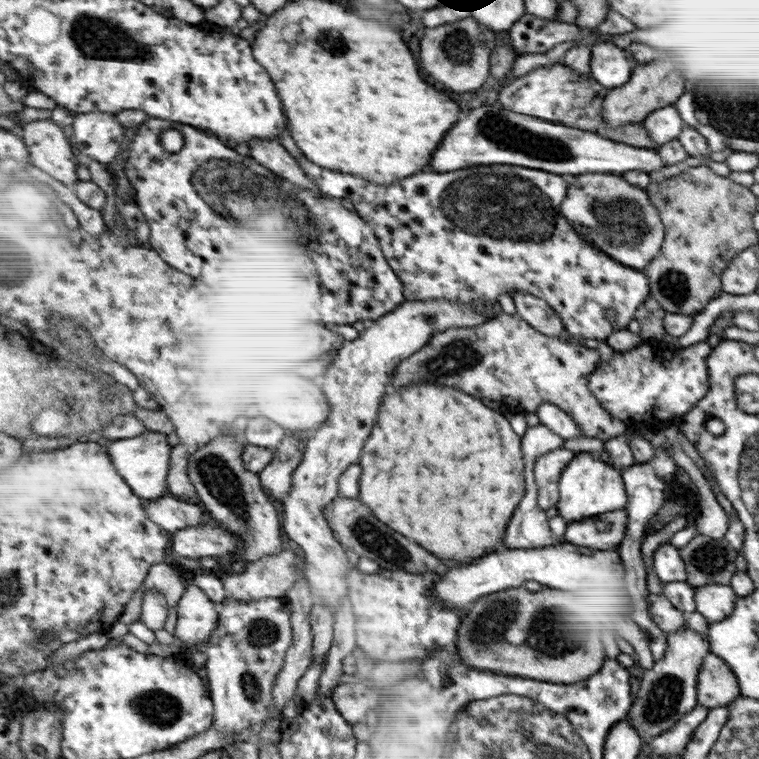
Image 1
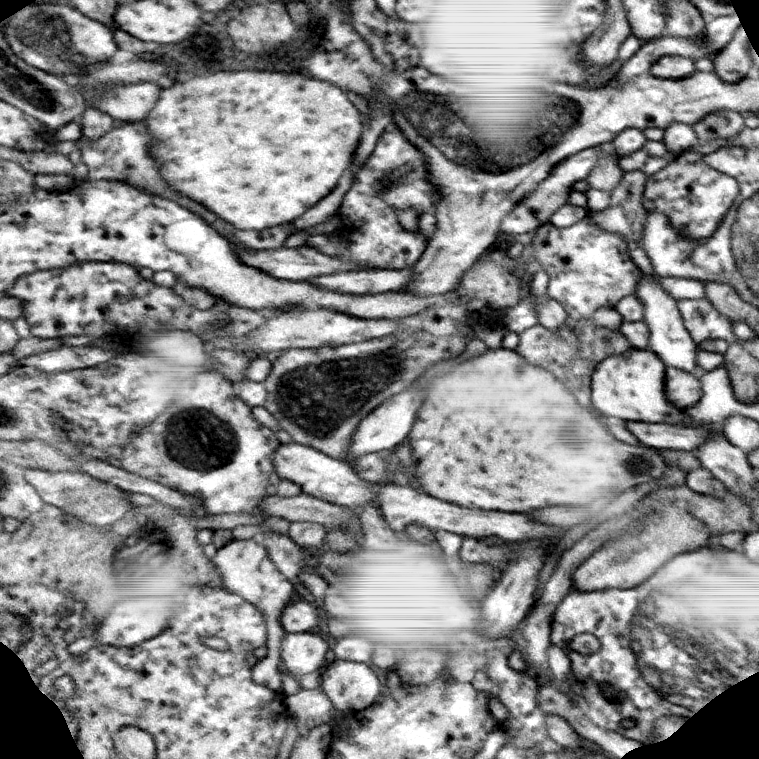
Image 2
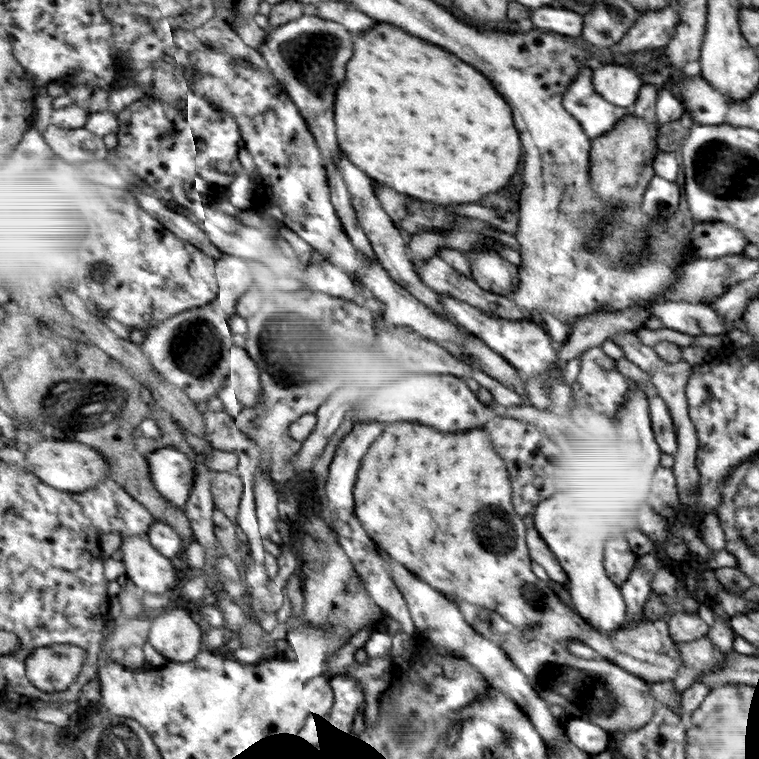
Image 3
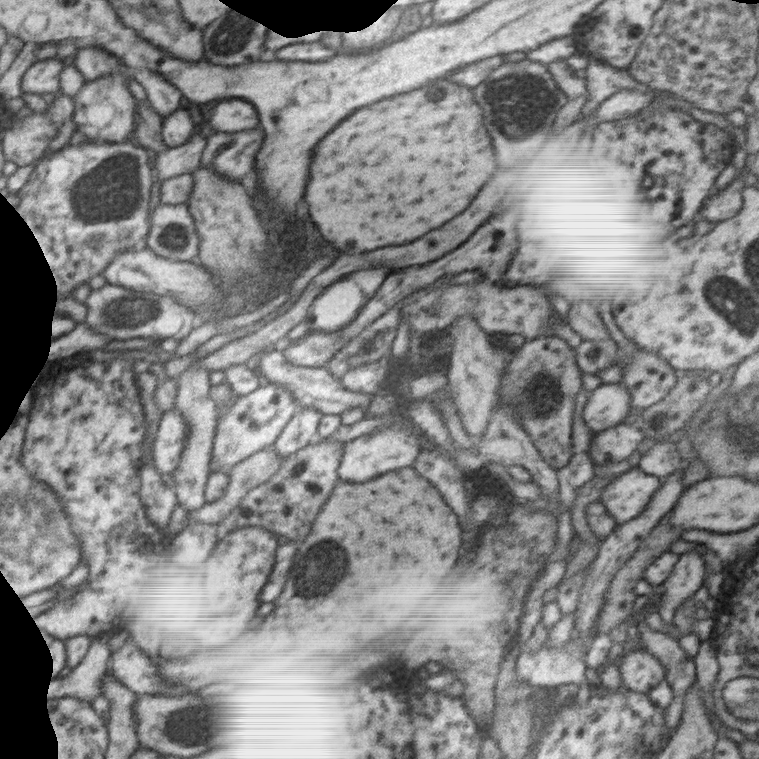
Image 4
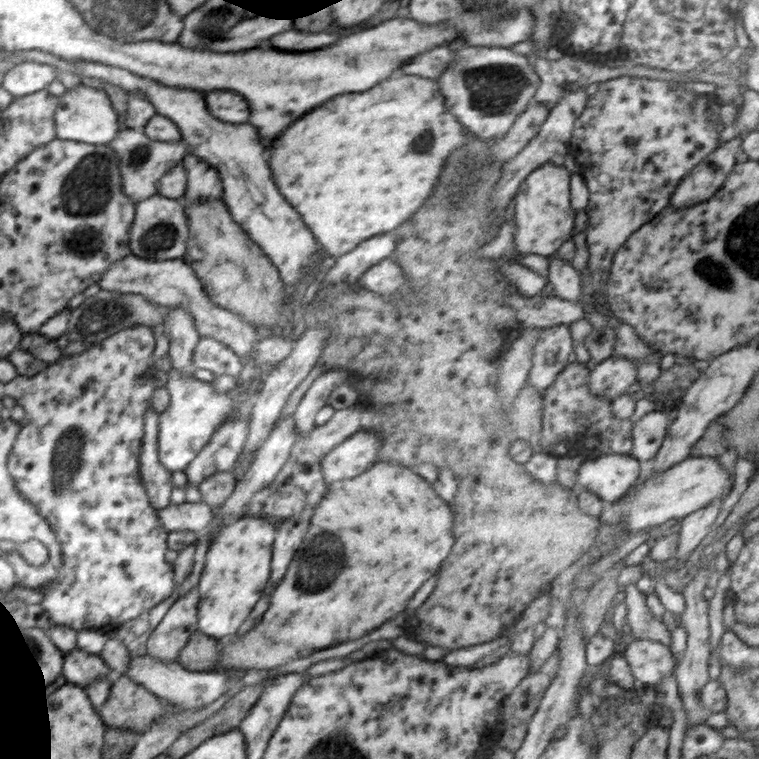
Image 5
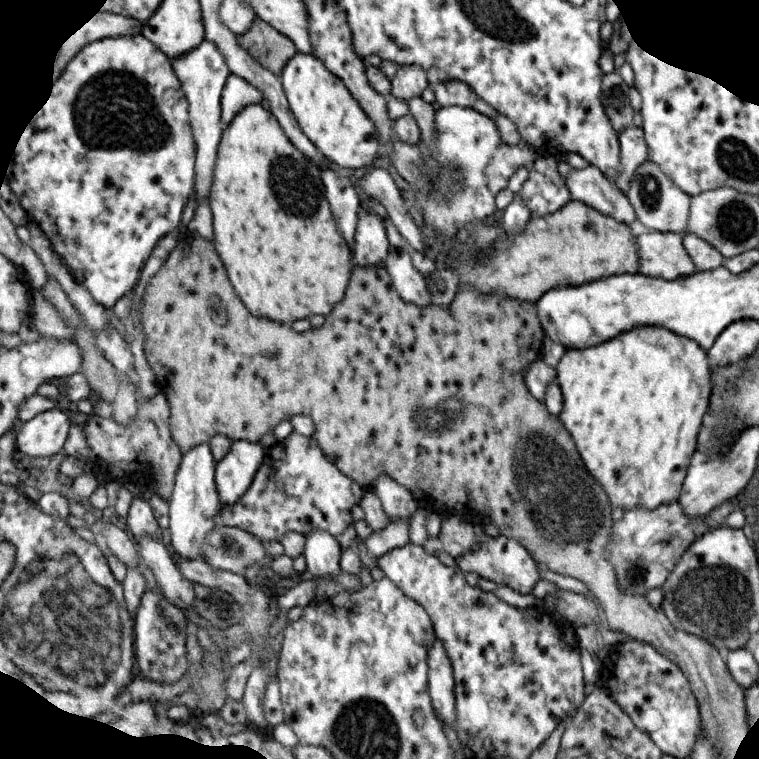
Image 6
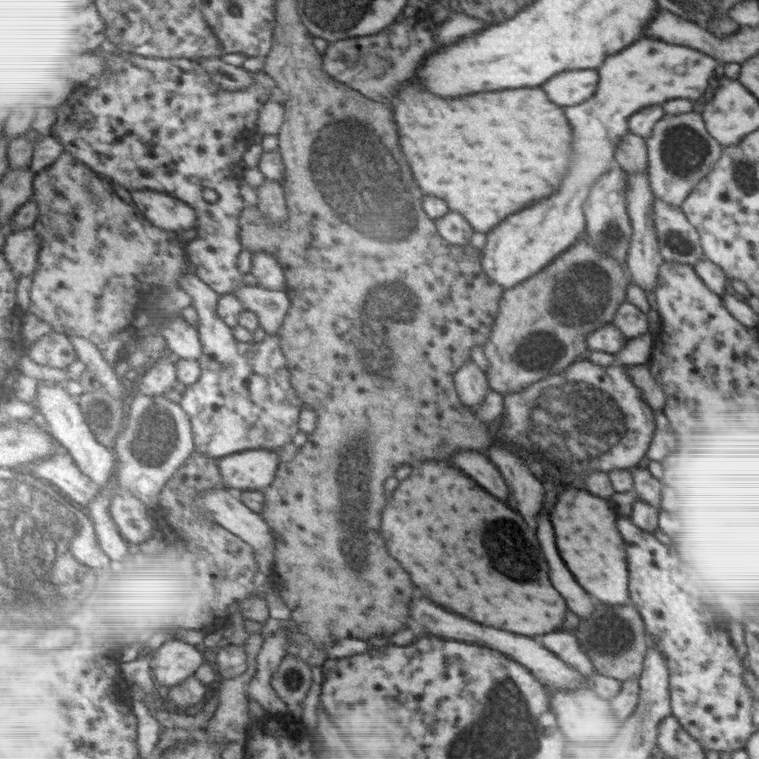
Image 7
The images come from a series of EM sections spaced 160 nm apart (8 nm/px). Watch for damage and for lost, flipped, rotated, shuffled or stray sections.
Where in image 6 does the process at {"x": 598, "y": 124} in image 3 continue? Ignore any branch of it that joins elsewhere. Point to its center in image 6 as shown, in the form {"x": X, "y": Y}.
{"x": 662, "y": 255}

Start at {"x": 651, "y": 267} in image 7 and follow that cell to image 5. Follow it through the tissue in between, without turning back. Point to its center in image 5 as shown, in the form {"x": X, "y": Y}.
{"x": 179, "y": 327}

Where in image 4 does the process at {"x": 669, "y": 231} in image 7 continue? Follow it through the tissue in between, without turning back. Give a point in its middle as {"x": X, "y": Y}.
{"x": 172, "y": 234}

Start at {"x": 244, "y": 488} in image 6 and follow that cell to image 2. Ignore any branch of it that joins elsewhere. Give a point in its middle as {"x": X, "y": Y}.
{"x": 246, "y": 567}

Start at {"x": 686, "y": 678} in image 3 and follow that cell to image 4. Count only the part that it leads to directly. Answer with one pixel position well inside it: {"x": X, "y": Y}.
{"x": 84, "y": 682}

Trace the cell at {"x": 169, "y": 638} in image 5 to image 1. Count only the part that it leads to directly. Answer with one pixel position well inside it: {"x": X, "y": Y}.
{"x": 605, "y": 532}

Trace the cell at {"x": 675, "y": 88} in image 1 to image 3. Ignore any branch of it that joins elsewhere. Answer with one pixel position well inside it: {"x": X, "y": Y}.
{"x": 621, "y": 162}

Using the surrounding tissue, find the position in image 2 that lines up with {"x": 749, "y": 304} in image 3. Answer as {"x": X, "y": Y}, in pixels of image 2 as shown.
{"x": 650, "y": 104}

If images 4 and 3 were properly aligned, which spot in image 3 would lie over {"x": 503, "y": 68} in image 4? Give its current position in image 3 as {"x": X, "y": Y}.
{"x": 342, "y": 23}

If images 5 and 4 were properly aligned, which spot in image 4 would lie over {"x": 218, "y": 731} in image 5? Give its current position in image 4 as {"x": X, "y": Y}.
{"x": 215, "y": 738}

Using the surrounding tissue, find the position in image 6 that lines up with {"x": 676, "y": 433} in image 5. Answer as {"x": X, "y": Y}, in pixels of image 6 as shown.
{"x": 239, "y": 565}

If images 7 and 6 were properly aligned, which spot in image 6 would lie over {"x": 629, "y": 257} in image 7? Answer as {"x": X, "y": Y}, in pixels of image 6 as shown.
{"x": 607, "y": 215}

